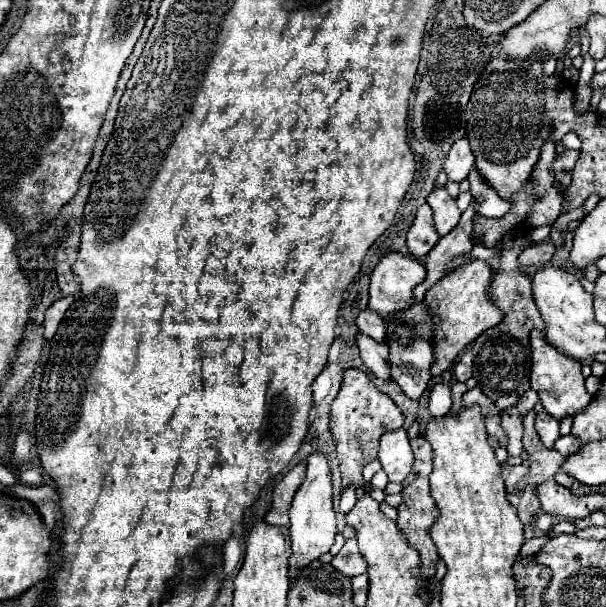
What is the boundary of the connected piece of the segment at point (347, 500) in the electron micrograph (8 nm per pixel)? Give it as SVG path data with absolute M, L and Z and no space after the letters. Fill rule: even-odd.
M348 487L342 493L342 497L340 497L340 511L342 513L350 513L352 507L354 507L354 503L356 503L356 491L354 491L354 487Z

